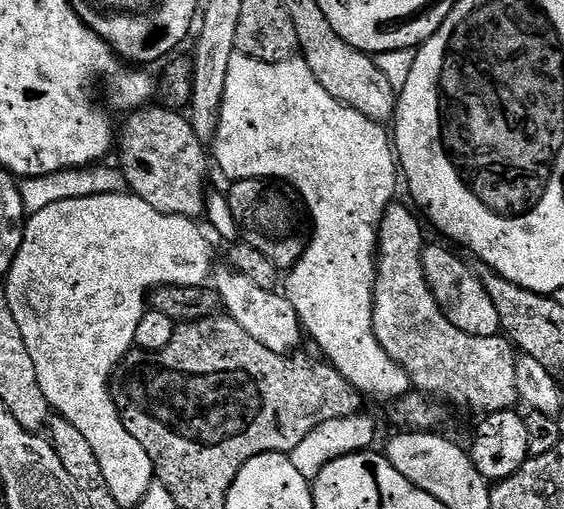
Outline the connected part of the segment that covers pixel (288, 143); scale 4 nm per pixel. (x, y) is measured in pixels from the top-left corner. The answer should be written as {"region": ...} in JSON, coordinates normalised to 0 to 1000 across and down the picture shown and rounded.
{"region":[[[418,102],[415,112],[406,116],[406,139],[399,147],[399,187],[392,194],[388,212],[388,248],[381,259],[378,279],[378,316],[388,322],[392,338],[402,346],[404,358],[433,356],[450,348],[472,348],[489,356],[505,356],[518,363],[530,381],[535,383],[539,399],[544,401],[544,415],[555,444],[551,460],[551,477],[544,483],[541,501],[512,530],[505,544],[505,582],[512,595],[520,595],[520,611],[527,611],[530,635],[537,640],[543,660],[553,662],[566,676],[564,692],[605,735],[633,770],[644,774],[645,782],[674,780],[688,792],[711,784],[720,772],[730,770],[732,758],[725,737],[707,715],[699,709],[668,674],[668,658],[661,642],[661,603],[665,601],[665,538],[668,534],[668,444],[676,430],[686,418],[686,405],[702,393],[700,361],[709,361],[711,348],[704,338],[704,303],[697,291],[695,271],[690,267],[677,244],[647,226],[640,218],[626,218],[626,210],[606,206],[569,163],[562,163],[562,147],[548,139],[548,132],[537,120],[535,110],[525,108],[512,120],[493,120],[491,124],[470,124],[447,112],[438,112],[427,102]]]}

